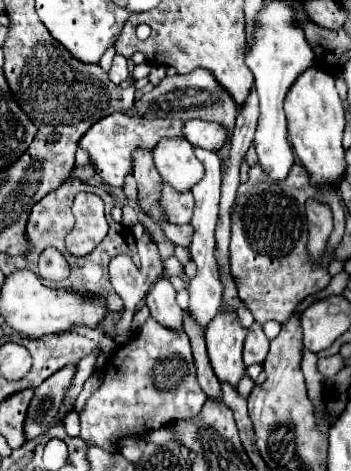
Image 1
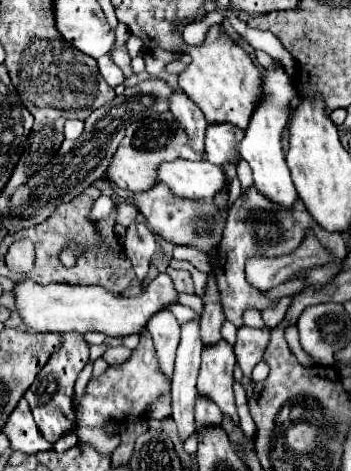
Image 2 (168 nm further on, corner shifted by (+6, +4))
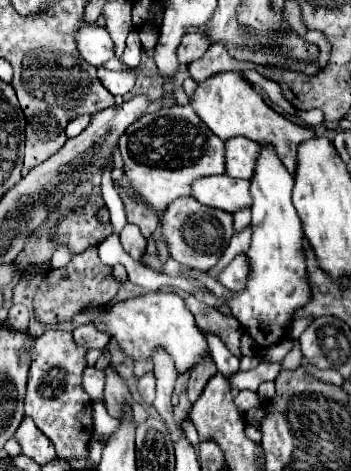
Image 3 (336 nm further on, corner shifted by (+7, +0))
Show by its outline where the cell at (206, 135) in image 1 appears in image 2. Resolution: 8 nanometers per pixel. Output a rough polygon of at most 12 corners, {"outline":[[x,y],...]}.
{"outline":[[207,123],[209,163],[239,161],[243,129],[233,123]]}

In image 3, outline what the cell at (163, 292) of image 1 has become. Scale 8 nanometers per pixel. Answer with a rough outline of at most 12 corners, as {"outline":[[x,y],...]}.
{"outline":[[160,349],[154,353],[156,401],[154,407],[166,421],[172,441],[180,439],[174,421],[172,393],[176,367]]}

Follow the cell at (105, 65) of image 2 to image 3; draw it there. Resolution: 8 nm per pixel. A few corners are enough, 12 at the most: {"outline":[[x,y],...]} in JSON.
{"outline":[[98,67],[98,79],[114,97],[132,91],[136,75]]}

